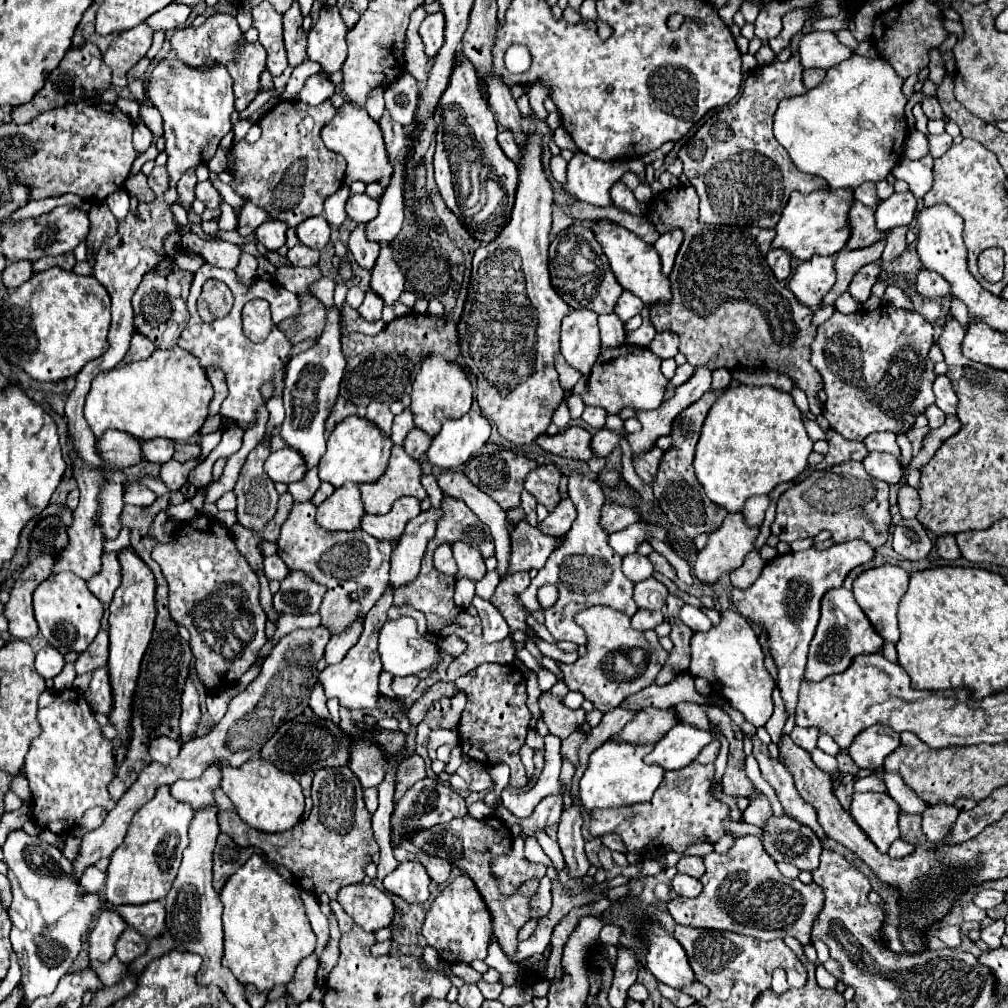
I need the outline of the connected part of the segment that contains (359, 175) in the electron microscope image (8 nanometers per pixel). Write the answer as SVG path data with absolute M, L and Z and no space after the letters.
M345 102L337 110L335 118L327 126L323 126L321 140L325 142L325 146L329 150L341 154L347 160L347 172L345 172L347 184L351 184L355 180L369 184L369 182L377 182L381 178L389 178L393 174L393 166L387 160L387 150L383 144L383 136L379 132L379 124L371 120L371 116L367 114L365 108Z

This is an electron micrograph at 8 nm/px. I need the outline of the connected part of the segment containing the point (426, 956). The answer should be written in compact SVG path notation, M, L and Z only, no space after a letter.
M425 947L422 954L423 960L429 964L431 967L435 968L438 971L444 972L446 974L451 973L450 968L444 968L440 963L439 955L436 950L431 947Z

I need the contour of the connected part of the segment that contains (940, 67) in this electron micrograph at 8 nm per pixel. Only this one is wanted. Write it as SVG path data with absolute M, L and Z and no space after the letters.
M931 50L929 54L929 80L933 80L935 86L939 86L945 78L945 62L939 54L939 50Z

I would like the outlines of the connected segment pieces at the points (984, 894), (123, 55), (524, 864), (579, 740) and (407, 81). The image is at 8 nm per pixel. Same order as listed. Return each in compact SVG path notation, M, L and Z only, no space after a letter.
M981 890L981 892L975 896L973 902L975 902L979 908L983 908L983 910L991 910L991 908L1003 904L1003 900L1005 900L1005 894L1003 894L1003 892L997 892L997 890Z
M139 24L127 32L121 32L107 52L103 54L105 64L113 70L113 84L117 88L127 86L127 70L145 58L153 40L153 30L147 24Z
M517 836L513 840L511 854L495 858L493 874L497 876L497 880L501 880L501 892L505 896L511 896L519 884L527 882L527 878L541 878L541 876L545 876L547 868L543 864L533 864L533 862L525 860L525 856L523 856L523 842L525 840L521 836Z
M573 732L569 738L563 740L563 746L561 746L561 756L565 760L569 760L573 766L579 764L579 748L585 744L587 740L587 732Z
M403 74L391 90L385 92L385 108L395 122L401 126L411 126L415 118L415 110L419 104L419 90L417 80L411 74Z

